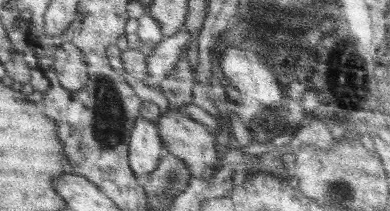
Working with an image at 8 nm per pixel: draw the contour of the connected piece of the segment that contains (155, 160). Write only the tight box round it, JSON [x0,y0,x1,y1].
[128,116,166,182]

